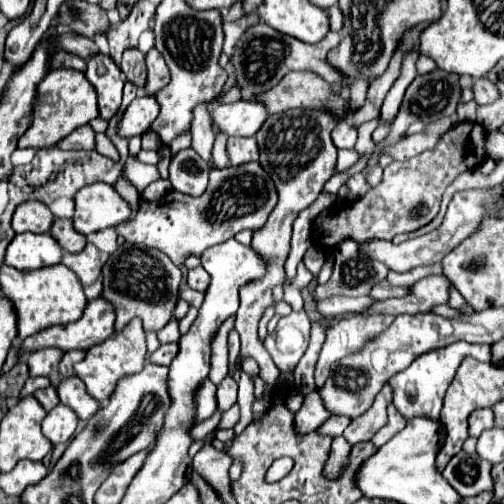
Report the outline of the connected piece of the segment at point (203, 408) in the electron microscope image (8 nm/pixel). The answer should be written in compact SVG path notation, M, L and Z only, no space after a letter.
M205 381L201 385L201 389L195 393L195 403L197 403L197 421L203 421L215 413L217 399L215 399L215 391L213 391L211 381Z

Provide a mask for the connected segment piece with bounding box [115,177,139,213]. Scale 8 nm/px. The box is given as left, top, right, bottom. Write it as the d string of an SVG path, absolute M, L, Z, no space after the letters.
M119 177L119 181L115 183L115 189L117 189L117 193L131 205L133 213L137 213L137 209L139 209L139 193L137 193L135 185L129 183L125 177Z

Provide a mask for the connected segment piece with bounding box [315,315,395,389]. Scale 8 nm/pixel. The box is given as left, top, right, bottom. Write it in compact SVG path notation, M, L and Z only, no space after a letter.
M355 315L335 323L327 333L325 345L315 367L316 388L321 388L328 379L333 361L357 353L369 337L379 335L391 325L393 319L393 315Z

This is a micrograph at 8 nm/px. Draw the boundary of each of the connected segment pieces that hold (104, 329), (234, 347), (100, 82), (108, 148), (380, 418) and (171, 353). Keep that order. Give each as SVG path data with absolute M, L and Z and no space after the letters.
M97 297L87 301L87 309L83 311L83 317L79 321L73 321L71 325L43 329L37 335L27 337L21 343L21 349L23 353L31 353L45 347L59 347L63 351L87 351L113 335L113 323L115 307L107 299Z
M235 329L229 331L229 367L235 365L239 353L239 333L235 333Z
M93 55L91 61L87 61L85 77L97 91L99 99L99 117L109 121L121 107L121 91L125 85L121 69L113 63L109 55Z
M97 133L96 134L96 150L104 155L104 152L118 152L114 144L107 137L105 133Z
M385 385L383 391L379 391L373 407L369 411L365 411L361 417L353 419L351 425L345 429L343 437L355 445L361 441L371 441L371 437L383 427L387 425L387 405L391 403L391 387Z
M169 343L169 345L161 345L153 355L151 361L157 365L171 365L173 357L177 355L177 343Z

